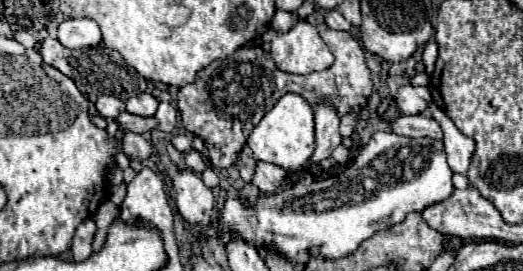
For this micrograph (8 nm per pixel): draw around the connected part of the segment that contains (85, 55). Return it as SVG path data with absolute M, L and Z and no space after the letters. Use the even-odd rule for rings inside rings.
M48 36L48 38L42 40L40 54L42 54L42 60L46 64L50 64L50 66L58 68L62 74L70 76L84 96L110 94L110 96L116 96L120 100L128 100L130 96L144 92L146 86L148 86L146 78L142 78L134 68L130 68L126 64L126 60L116 50L110 50L104 44L98 44L94 48L70 50L70 48L64 48L56 38Z

